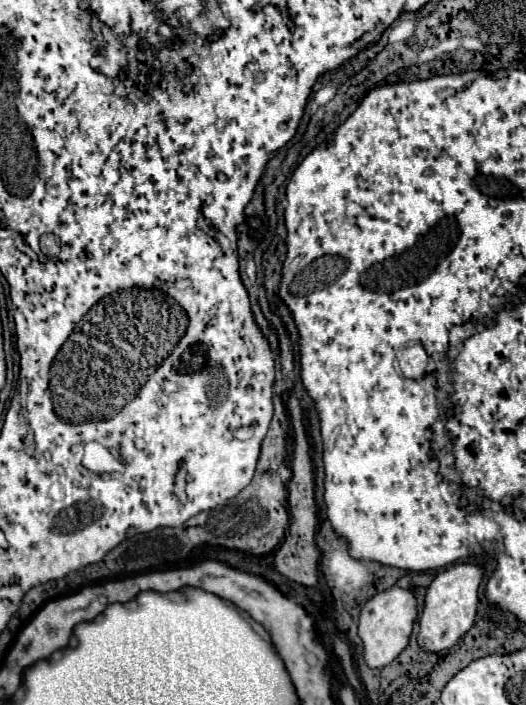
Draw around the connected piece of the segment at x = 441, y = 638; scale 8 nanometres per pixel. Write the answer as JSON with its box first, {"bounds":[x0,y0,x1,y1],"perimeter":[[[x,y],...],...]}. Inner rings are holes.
{"bounds":[417,564,483,654],"perimeter":[[[455,564],[443,572],[439,572],[427,588],[423,614],[419,618],[419,634],[417,642],[431,654],[451,648],[475,622],[477,614],[477,590],[481,584],[483,570],[473,564]]]}

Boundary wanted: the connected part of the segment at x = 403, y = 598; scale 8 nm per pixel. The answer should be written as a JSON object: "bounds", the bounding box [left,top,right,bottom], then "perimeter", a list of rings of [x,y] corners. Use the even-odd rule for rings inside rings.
{"bounds":[357,586,417,668],"perimeter":[[[399,586],[385,590],[377,596],[373,596],[359,614],[359,626],[357,634],[363,642],[363,658],[369,668],[383,668],[391,664],[399,652],[407,646],[409,636],[413,632],[413,622],[417,618],[417,606],[415,598],[409,590],[403,590]]]}

